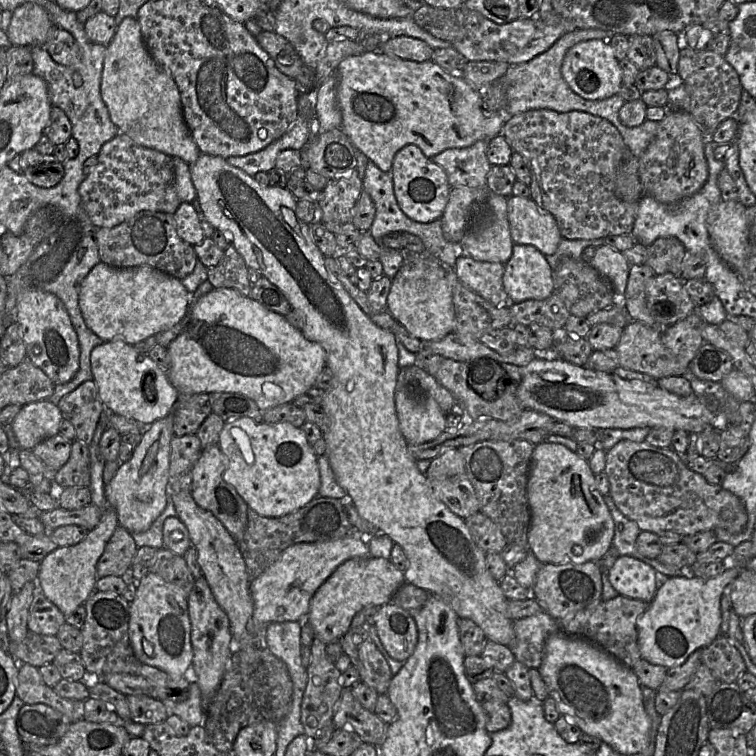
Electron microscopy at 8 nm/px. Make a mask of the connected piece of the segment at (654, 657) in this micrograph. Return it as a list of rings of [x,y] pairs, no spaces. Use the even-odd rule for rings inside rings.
[[[727,564],[727,568],[712,578],[699,578],[685,570],[680,576],[670,577],[658,588],[654,599],[636,623],[638,647],[642,659],[667,669],[676,667],[683,664],[694,651],[707,647],[720,635],[721,597],[724,588],[745,570],[744,564]]]

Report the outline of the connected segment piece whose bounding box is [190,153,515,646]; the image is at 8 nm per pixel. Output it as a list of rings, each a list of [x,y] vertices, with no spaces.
[[[201,154],[198,159],[190,164],[190,174],[193,185],[196,189],[196,199],[200,203],[202,212],[206,220],[217,230],[223,231],[231,241],[237,252],[242,256],[248,268],[258,271],[263,277],[274,284],[285,296],[292,309],[297,311],[303,319],[303,329],[301,330],[304,337],[312,342],[318,343],[327,353],[327,367],[333,373],[332,387],[324,391],[323,400],[320,404],[325,414],[328,416],[328,430],[323,434],[323,439],[326,444],[326,453],[329,464],[334,473],[338,484],[346,491],[350,497],[352,504],[356,508],[358,514],[366,521],[373,524],[392,541],[399,544],[405,551],[409,566],[404,571],[404,576],[407,582],[428,591],[431,595],[437,596],[446,601],[451,608],[456,612],[458,618],[467,618],[475,622],[485,634],[487,640],[498,644],[508,646],[514,640],[514,621],[506,615],[507,598],[504,596],[500,587],[499,581],[495,580],[488,571],[485,563],[485,554],[475,543],[464,519],[453,513],[442,501],[440,501],[433,493],[426,475],[420,472],[416,465],[416,460],[408,451],[408,443],[403,437],[395,409],[395,392],[397,387],[398,373],[400,370],[398,363],[398,349],[396,346],[396,337],[392,331],[386,331],[376,326],[370,318],[359,308],[356,302],[350,297],[341,283],[326,269],[324,256],[319,248],[314,243],[309,225],[303,223],[296,216],[295,227],[291,227],[281,216],[280,208],[285,206],[292,210],[296,215],[295,198],[287,188],[262,186],[255,179],[245,173],[243,170],[230,165],[225,158],[221,156],[213,156]]]

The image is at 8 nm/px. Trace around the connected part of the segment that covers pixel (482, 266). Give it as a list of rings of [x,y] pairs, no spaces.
[[[460,256],[453,267],[459,281],[493,306],[511,304],[503,287],[504,264]]]

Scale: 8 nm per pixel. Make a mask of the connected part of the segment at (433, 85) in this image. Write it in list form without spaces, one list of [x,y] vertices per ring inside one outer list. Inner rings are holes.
[[[378,49],[378,51],[366,51],[362,54],[345,58],[337,66],[335,73],[338,78],[337,100],[342,114],[341,129],[347,135],[355,149],[364,153],[370,161],[375,163],[384,172],[391,171],[395,154],[405,145],[416,145],[426,157],[432,159],[435,155],[449,148],[466,148],[480,140],[488,141],[492,137],[501,134],[504,123],[511,117],[511,115],[505,114],[504,112],[486,116],[482,109],[482,96],[479,89],[474,89],[460,75],[445,71],[432,60],[415,62],[401,59],[397,56],[389,56]]]

